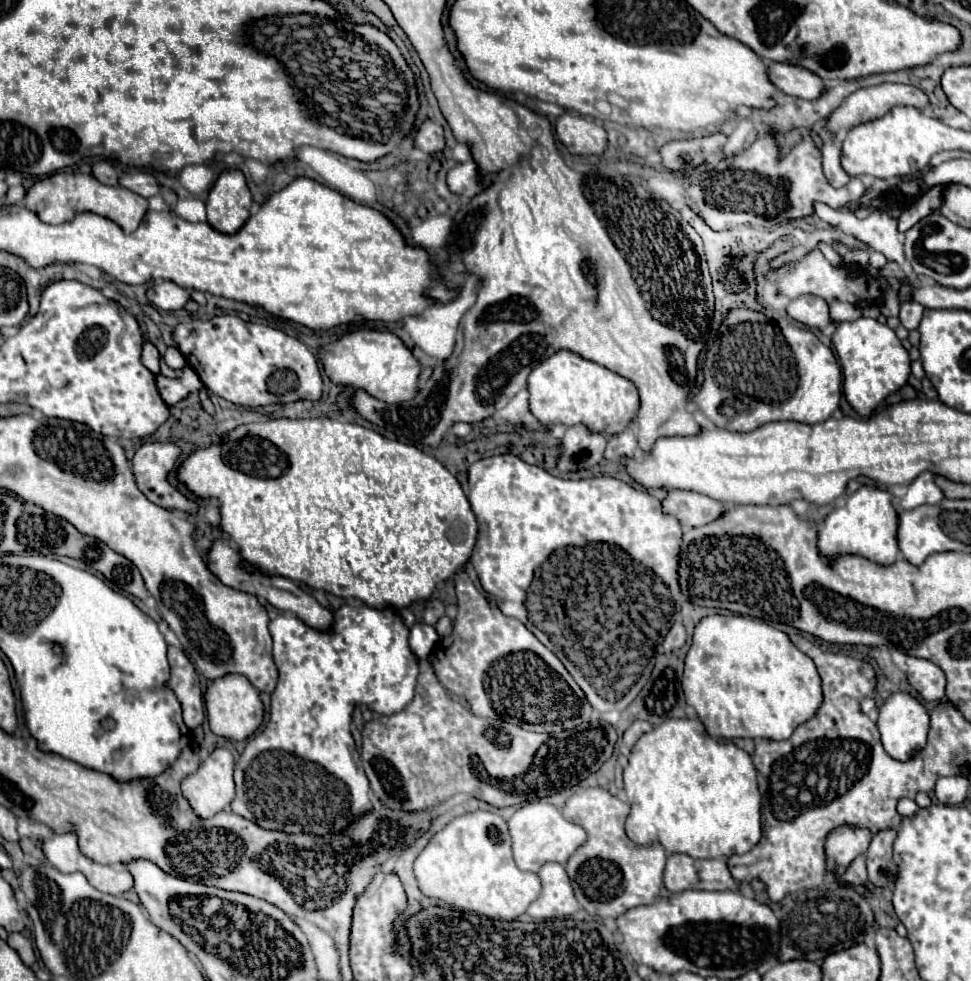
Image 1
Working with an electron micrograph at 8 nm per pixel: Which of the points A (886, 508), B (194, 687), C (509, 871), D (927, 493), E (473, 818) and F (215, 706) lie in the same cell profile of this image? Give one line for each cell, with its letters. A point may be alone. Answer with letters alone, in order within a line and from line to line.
A
B
C E
D
F

